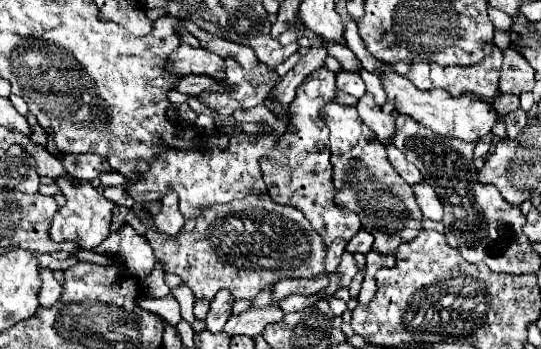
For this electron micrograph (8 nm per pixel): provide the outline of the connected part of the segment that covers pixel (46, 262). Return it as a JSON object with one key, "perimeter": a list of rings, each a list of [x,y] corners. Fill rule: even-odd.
{"perimeter":[[[33,253],[38,259],[38,262],[42,268],[48,268],[52,271],[63,270],[65,271],[69,267],[77,264],[79,261],[74,255],[70,255],[66,260],[57,260],[50,254]]]}

